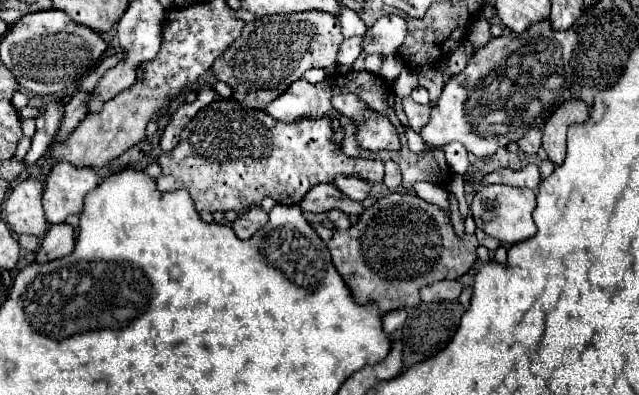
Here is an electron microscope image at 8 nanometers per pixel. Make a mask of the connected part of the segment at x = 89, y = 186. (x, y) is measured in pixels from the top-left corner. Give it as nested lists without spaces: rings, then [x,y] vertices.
[[[55,164],[47,176],[43,192],[43,210],[51,224],[65,222],[69,214],[81,214],[85,196],[97,188],[93,168],[77,168],[71,164]]]

